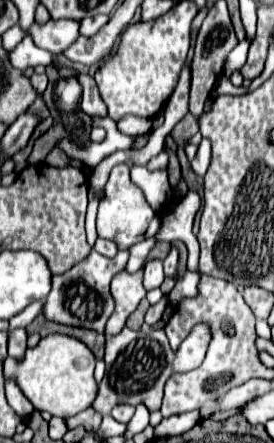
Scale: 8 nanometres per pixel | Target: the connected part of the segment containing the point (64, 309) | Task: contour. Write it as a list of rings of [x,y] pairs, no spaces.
[[[128,251],[118,253],[114,259],[108,259],[100,253],[90,253],[78,265],[72,265],[62,275],[52,275],[52,289],[44,301],[42,313],[48,321],[72,325],[72,327],[86,327],[98,333],[104,333],[104,325],[114,311],[114,301],[110,297],[110,281],[118,269],[124,269],[128,261]]]

